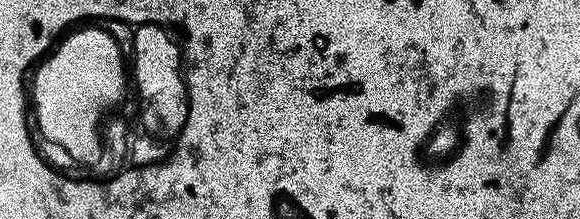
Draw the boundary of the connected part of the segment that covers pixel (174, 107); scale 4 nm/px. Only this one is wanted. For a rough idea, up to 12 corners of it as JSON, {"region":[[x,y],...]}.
{"region":[[136,27],[131,80],[142,129],[175,138],[190,110],[181,44],[168,27]]}

